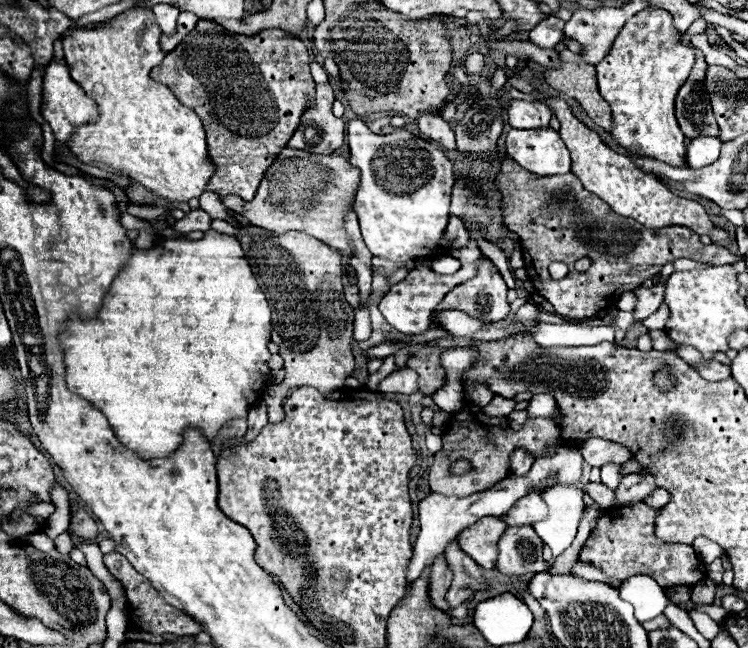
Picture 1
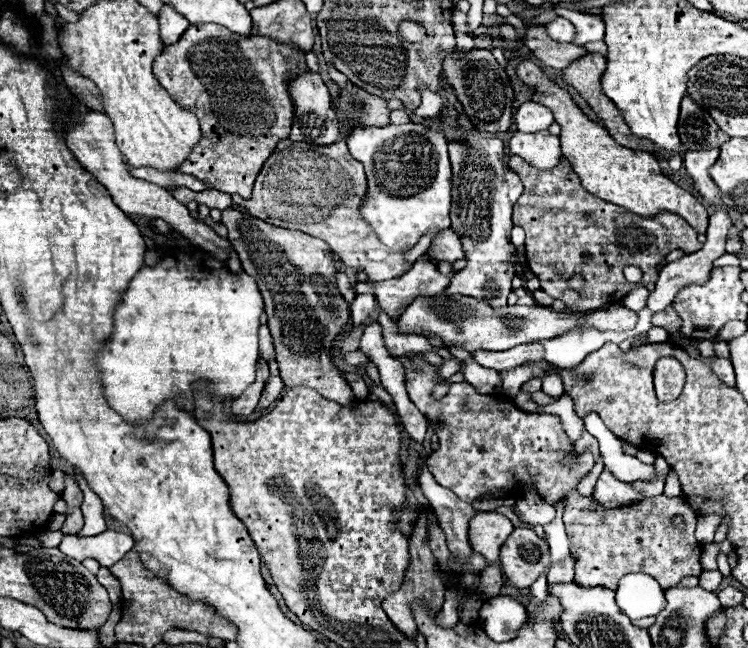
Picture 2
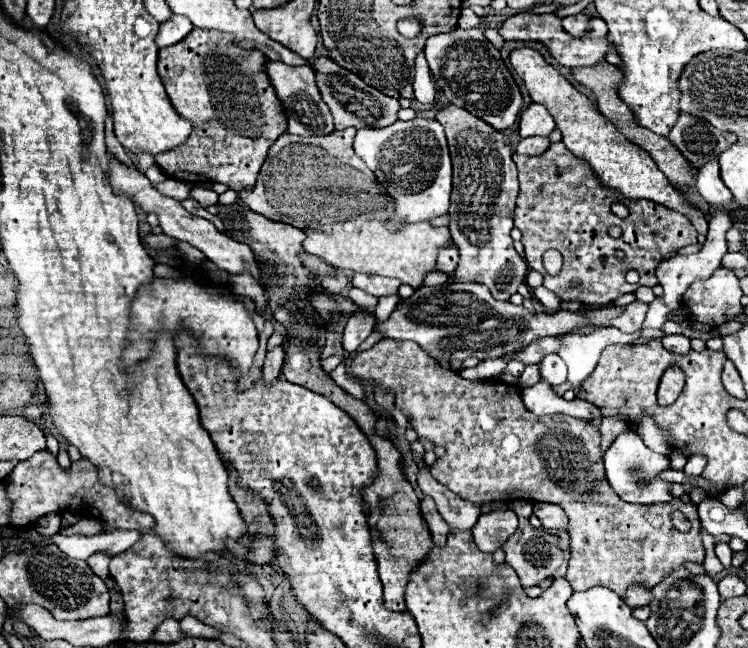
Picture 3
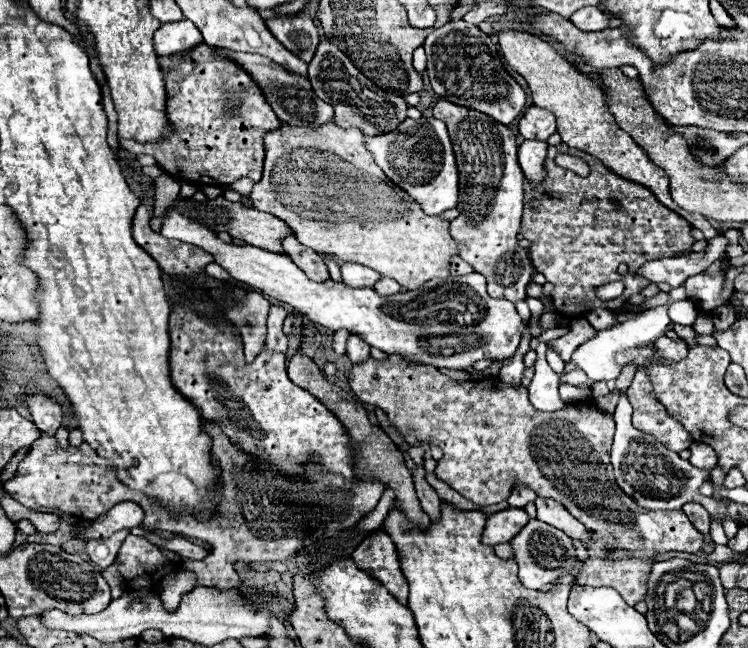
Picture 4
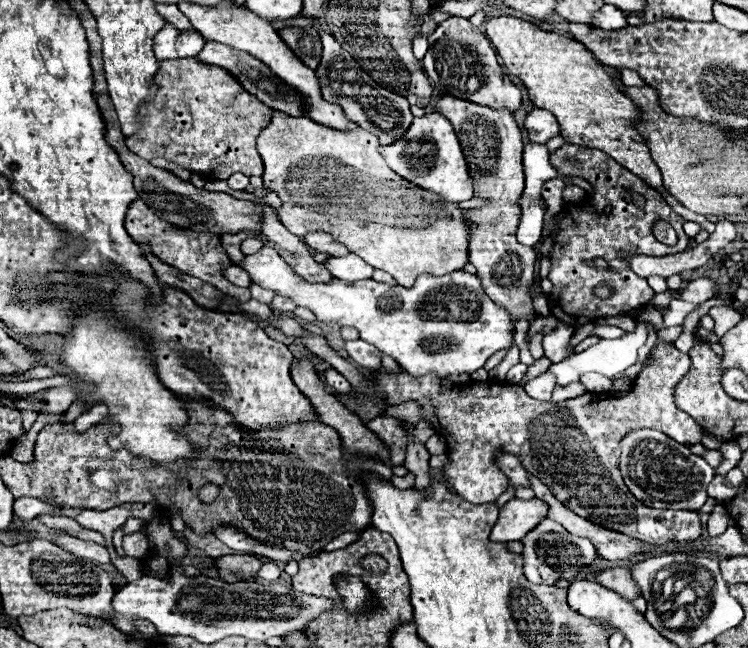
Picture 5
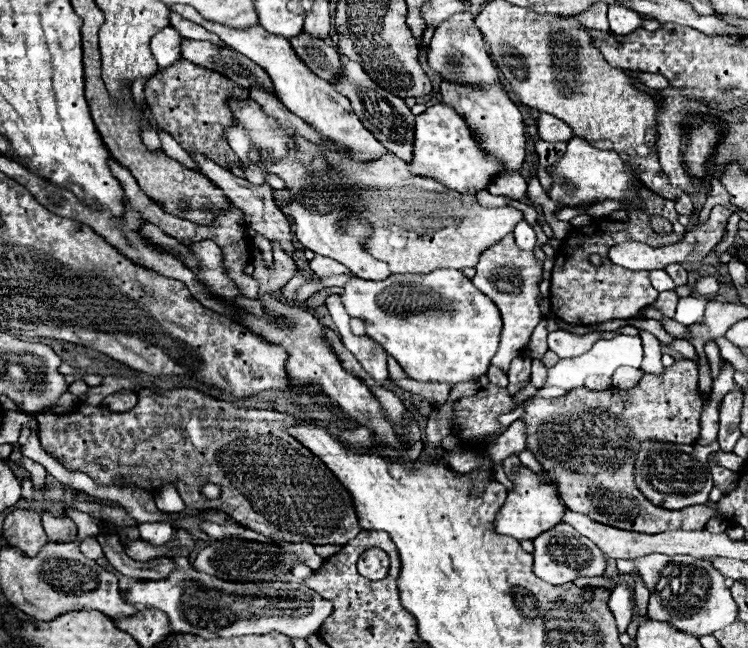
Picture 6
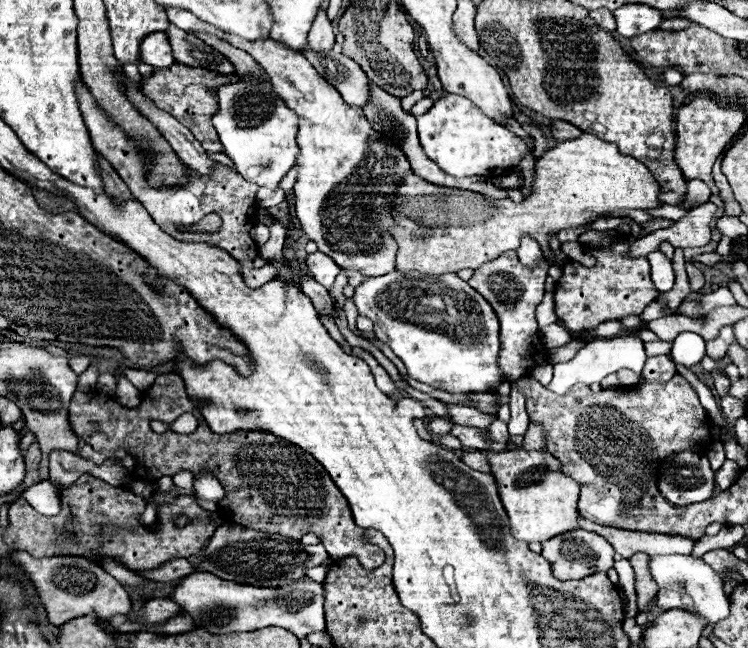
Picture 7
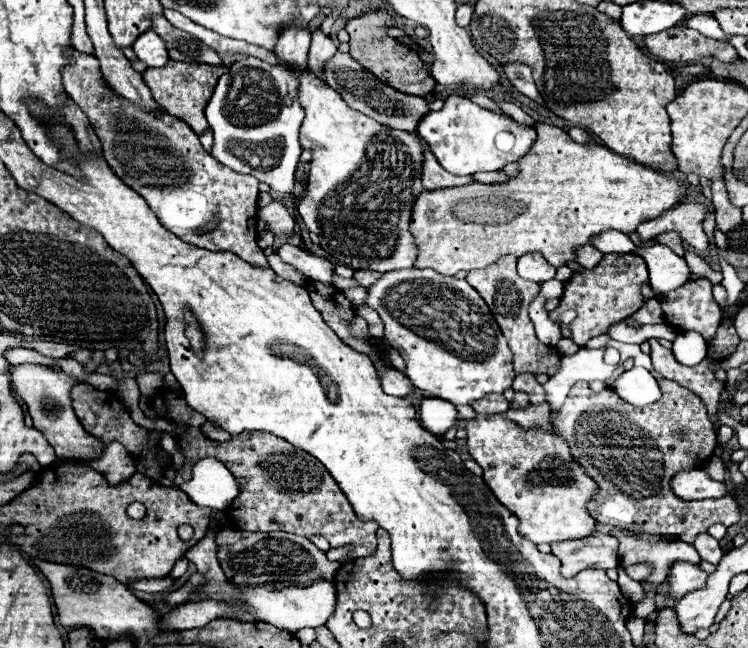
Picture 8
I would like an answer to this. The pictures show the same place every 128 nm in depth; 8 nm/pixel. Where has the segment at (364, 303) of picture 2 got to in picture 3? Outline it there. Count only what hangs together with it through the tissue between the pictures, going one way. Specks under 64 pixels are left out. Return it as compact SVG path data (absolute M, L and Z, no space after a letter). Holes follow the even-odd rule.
M362 314L354 316L354 320L348 320L344 338L342 338L342 346L346 352L354 354L358 350L358 346L372 334L372 322L374 320L362 320Z

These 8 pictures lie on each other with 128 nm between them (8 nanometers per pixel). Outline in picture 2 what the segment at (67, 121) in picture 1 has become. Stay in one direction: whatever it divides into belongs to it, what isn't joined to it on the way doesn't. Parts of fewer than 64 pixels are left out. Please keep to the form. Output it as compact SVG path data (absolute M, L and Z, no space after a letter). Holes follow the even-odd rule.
M94 110L86 112L86 116L82 118L82 122L80 124L74 124L68 130L66 144L74 152L74 156L78 158L78 162L90 174L94 174L98 182L102 182L108 188L112 200L126 214L140 214L140 216L148 216L148 218L162 218L174 232L178 232L186 240L190 240L192 246L210 252L214 258L218 258L222 262L228 262L230 260L232 246L230 246L230 242L226 238L220 238L208 224L192 218L190 212L188 212L188 208L184 204L180 204L166 188L160 188L160 186L150 184L146 180L134 178L130 174L126 162L124 162L124 156L122 156L122 152L118 150L118 146L114 142L114 128L112 128L112 122L110 122L110 118L106 114L94 112Z

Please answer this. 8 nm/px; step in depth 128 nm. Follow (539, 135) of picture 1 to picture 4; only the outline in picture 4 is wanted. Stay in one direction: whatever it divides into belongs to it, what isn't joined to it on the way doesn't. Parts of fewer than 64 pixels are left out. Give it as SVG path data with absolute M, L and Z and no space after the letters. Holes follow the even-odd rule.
M524 140L518 148L518 160L520 166L524 170L526 180L532 186L538 186L544 182L546 178L546 170L544 170L544 158L546 158L546 142L538 142L538 140Z

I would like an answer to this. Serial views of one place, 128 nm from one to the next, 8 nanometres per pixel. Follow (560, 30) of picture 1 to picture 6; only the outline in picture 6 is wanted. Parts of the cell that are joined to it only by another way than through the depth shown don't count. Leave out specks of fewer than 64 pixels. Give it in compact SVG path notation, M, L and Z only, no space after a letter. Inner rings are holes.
M610 6L608 8L608 22L610 22L610 30L614 34L626 36L626 34L642 28L644 20L646 18L642 14L634 12L634 10L626 8L626 6Z

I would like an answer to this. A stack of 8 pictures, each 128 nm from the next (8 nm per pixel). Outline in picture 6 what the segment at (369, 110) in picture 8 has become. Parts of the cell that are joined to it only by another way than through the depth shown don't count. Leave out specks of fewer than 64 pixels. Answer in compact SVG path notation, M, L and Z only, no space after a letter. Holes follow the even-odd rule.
M302 34L290 40L290 44L296 50L296 54L310 66L310 70L316 72L316 76L334 82L342 74L342 62L338 58L338 52L326 42Z

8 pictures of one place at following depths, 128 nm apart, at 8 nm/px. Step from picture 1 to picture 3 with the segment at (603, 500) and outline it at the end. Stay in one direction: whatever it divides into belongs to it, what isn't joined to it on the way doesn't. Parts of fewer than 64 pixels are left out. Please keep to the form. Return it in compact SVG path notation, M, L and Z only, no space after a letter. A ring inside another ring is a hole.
M622 432L616 436L612 446L604 452L604 466L606 466L606 478L612 484L614 492L630 504L666 504L674 500L670 494L670 482L664 482L658 478L660 472L672 468L670 458L664 454L658 454L644 446L638 434L634 432Z

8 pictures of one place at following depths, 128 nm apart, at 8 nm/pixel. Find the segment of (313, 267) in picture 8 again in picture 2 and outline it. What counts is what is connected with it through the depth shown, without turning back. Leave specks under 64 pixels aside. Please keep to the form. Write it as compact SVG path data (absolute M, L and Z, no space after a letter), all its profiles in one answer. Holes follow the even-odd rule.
M420 258L420 260L416 260L416 264L414 264L404 276L400 276L400 278L382 280L382 282L368 282L368 280L356 282L356 292L372 292L374 298L378 300L380 308L382 308L386 314L394 314L398 308L404 310L404 308L406 308L414 298L418 298L418 296L436 296L438 292L446 290L446 286L450 284L450 276L452 276L452 272L450 272L448 276L442 276L432 260L422 260L422 258Z

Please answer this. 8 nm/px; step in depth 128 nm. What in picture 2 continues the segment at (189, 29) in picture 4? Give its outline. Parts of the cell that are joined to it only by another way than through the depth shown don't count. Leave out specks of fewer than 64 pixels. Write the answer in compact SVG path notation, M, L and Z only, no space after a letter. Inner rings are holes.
M166 4L162 8L162 16L158 18L160 18L160 38L166 46L178 42L182 34L186 32L186 28L190 26L190 22L184 16Z

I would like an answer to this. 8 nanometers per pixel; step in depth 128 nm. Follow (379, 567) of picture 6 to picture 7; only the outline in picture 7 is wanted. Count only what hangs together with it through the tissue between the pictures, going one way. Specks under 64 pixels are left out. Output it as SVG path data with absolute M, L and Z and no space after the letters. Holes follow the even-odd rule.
M178 374L158 376L152 388L144 392L138 408L120 406L114 398L98 392L74 392L70 424L76 436L80 436L80 450L76 454L86 460L100 464L106 458L116 458L140 480L158 480L162 476L174 476L180 470L198 474L202 468L210 468L226 488L226 498L218 504L218 512L224 518L228 516L230 522L296 540L314 532L320 536L332 560L356 556L366 568L378 568L384 560L384 552L364 538L364 528L354 524L346 498L318 460L296 444L278 442L280 438L268 432L238 430L234 434L214 434L198 412L198 404L188 398ZM186 412L198 418L198 428L192 434L172 430L156 434L148 426L150 420L172 424Z

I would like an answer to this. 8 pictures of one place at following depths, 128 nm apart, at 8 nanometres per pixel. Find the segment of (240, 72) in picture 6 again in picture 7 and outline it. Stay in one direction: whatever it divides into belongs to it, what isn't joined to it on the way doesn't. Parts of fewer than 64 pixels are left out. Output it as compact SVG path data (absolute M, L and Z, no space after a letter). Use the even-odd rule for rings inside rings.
M172 24L164 32L172 46L172 56L178 64L186 64L194 68L200 66L206 70L222 72L222 74L234 74L234 66L230 64L230 60L226 60L226 56L222 56L220 52L214 52L214 48L204 44L194 34L182 32L174 28Z

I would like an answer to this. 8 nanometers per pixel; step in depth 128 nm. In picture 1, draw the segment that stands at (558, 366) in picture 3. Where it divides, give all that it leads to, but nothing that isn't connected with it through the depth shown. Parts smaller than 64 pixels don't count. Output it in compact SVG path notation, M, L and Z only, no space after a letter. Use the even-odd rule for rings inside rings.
M536 394L536 396L530 400L528 416L552 416L554 408L556 408L554 396L550 396L550 394Z

